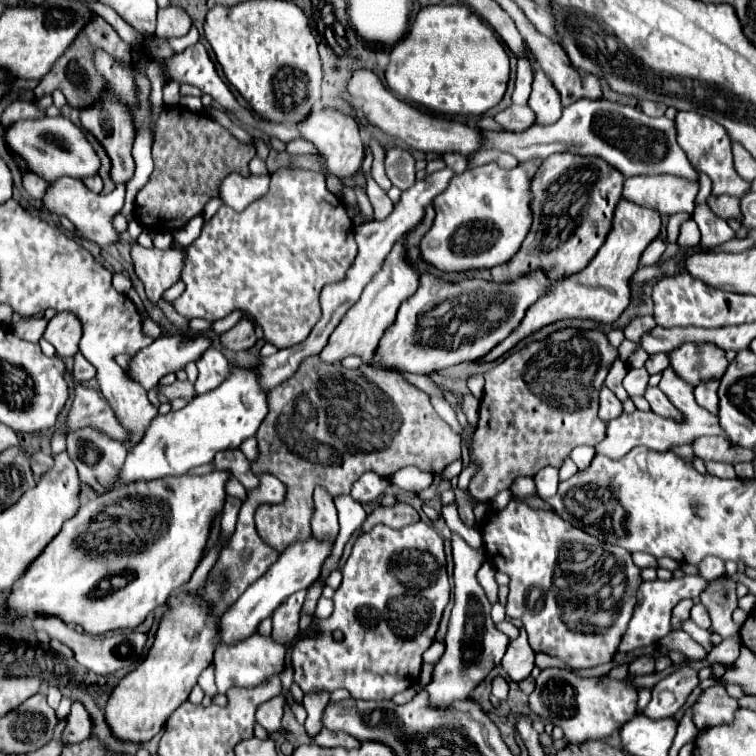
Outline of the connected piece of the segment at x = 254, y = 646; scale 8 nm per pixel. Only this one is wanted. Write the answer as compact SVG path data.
M254 633L246 641L240 641L238 645L224 651L224 645L216 649L214 653L214 665L216 665L216 687L220 693L226 693L230 687L244 687L252 689L258 685L264 685L272 677L280 677L286 669L286 647L278 645L270 637L262 637Z

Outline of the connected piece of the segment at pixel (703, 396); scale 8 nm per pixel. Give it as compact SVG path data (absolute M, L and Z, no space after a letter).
M708 381L708 383L694 387L696 403L700 407L708 409L710 413L718 413L718 385L720 385L720 381Z

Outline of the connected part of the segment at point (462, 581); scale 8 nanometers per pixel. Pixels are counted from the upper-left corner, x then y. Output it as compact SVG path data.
M452 535L452 553L454 553L454 607L452 607L452 617L450 617L450 625L448 625L448 633L446 633L446 651L440 657L436 669L434 669L434 677L432 677L430 685L426 687L426 691L430 693L430 703L434 707L446 707L448 701L470 697L470 691L476 685L480 685L484 681L484 677L494 667L500 667L502 657L506 653L506 647L510 643L510 637L506 637L502 631L496 629L496 625L494 625L494 621L490 617L490 607L492 605L486 599L484 589L476 581L476 571L486 561L484 547L472 549L464 539L460 539L458 535Z

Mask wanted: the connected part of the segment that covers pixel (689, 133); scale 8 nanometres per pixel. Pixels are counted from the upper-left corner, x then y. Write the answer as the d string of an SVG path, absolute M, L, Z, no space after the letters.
M678 111L678 115L676 115L676 133L678 133L678 145L682 147L682 151L690 159L690 163L698 171L706 173L712 179L712 195L742 197L748 191L750 183L744 181L734 169L730 137L728 137L726 129L722 129L722 125L718 125L710 117L704 117L696 111Z

